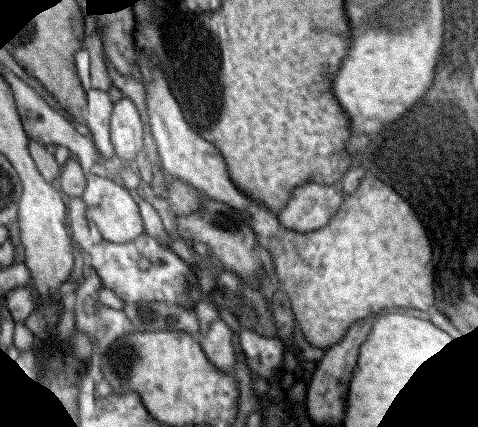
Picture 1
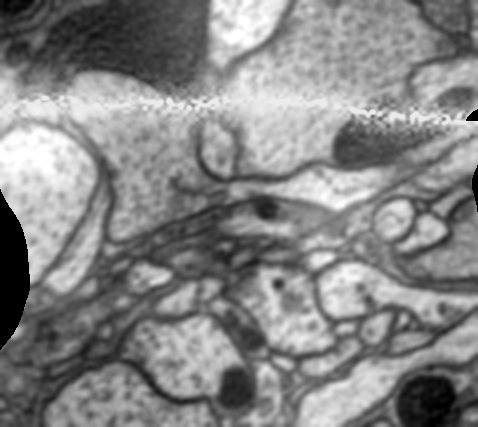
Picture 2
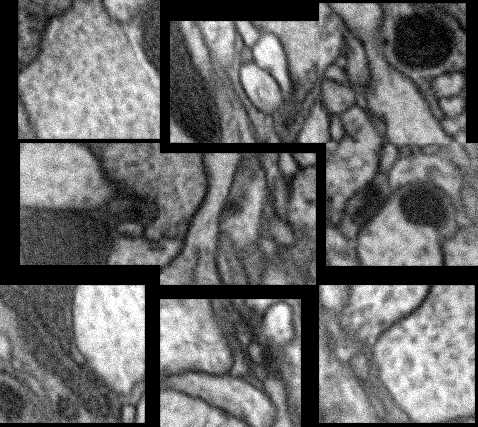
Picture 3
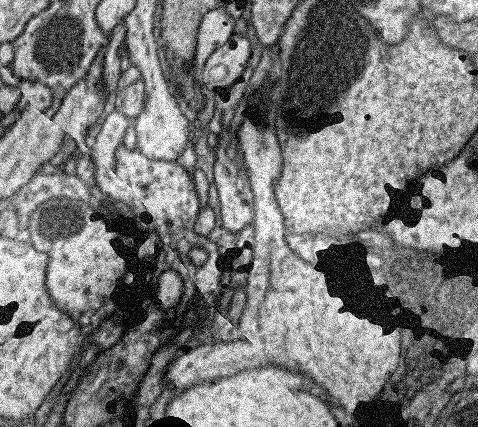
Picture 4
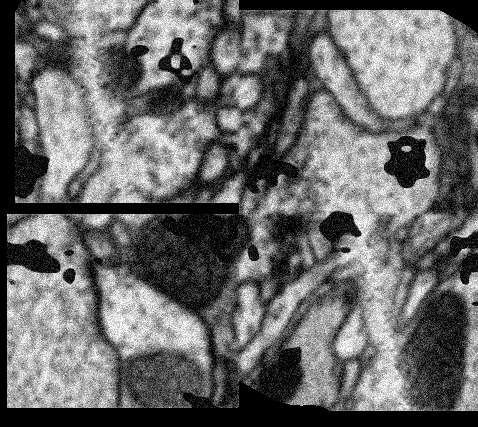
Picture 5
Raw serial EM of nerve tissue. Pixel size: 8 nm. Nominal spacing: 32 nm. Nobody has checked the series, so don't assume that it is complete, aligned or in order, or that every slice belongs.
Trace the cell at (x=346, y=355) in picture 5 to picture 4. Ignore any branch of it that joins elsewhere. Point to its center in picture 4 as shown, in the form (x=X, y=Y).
(x=214, y=32)

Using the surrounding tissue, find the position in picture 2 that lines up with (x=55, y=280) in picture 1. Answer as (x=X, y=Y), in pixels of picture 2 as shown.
(x=303, y=420)

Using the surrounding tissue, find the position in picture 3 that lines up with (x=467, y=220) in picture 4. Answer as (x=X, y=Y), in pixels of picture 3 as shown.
(x=33, y=184)

